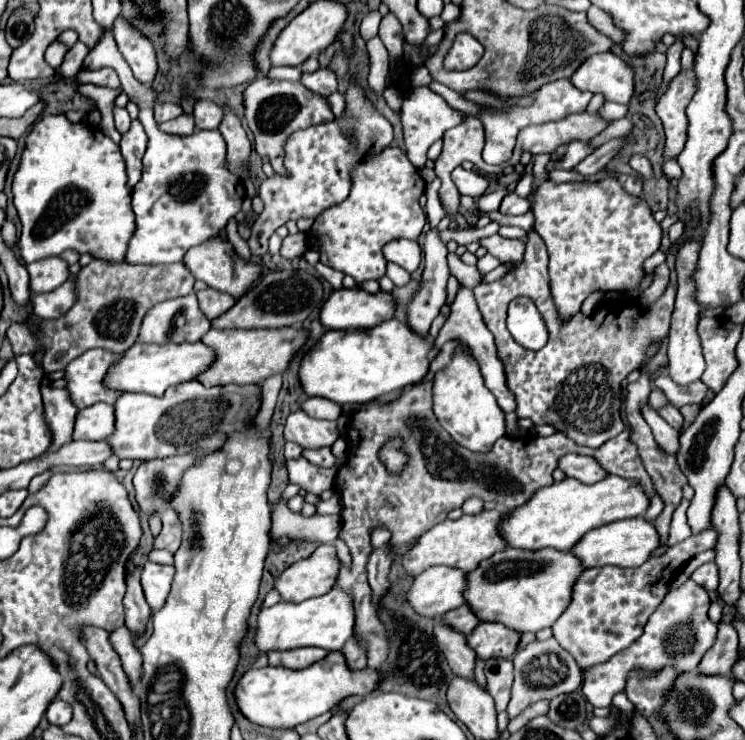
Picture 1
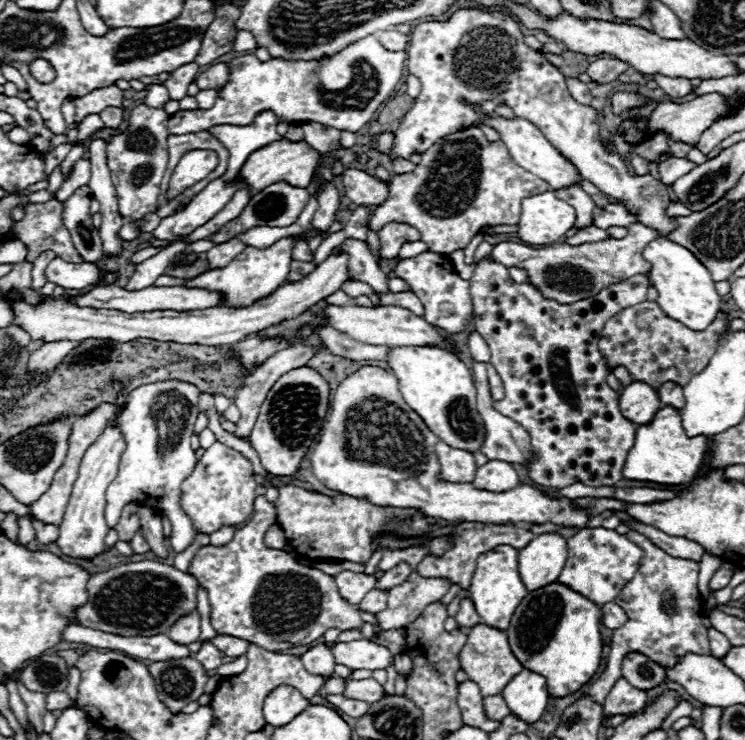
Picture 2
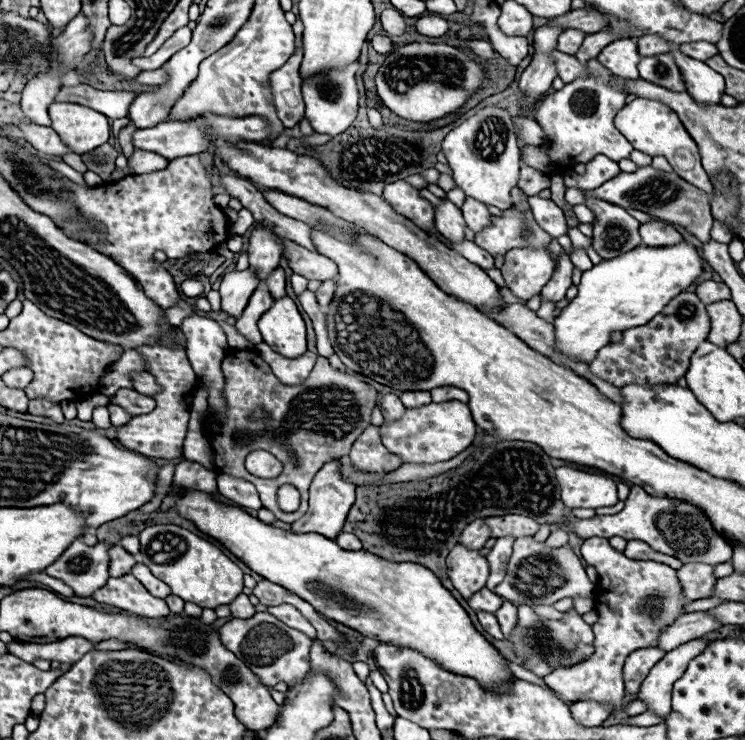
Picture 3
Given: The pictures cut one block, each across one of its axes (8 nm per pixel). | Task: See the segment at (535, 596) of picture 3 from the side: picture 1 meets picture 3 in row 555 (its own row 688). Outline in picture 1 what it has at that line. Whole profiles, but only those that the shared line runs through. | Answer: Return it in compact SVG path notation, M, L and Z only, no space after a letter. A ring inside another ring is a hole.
M556 638L532 640L524 648L520 648L512 660L514 660L514 686L508 704L510 718L518 716L526 706L534 704L540 698L554 698L558 694L568 694L582 684L580 666L576 664L576 660L572 660L570 652L564 652L564 648L556 644Z

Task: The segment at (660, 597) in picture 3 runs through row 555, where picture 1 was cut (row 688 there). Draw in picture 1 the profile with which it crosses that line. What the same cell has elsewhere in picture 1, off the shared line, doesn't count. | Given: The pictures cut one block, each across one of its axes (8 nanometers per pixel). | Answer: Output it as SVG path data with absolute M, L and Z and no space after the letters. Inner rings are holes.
M686 580L680 588L670 590L668 596L664 596L660 608L656 608L656 612L648 618L644 634L634 644L616 652L612 660L606 660L604 664L594 664L592 668L588 668L588 672L584 672L582 694L586 696L586 700L592 706L608 708L612 696L616 692L624 692L626 674L632 668L642 668L648 672L660 670L662 666L674 666L680 668L682 672L694 670L716 638L716 624L708 618L708 608L710 608L708 592L698 584L694 584L692 580Z

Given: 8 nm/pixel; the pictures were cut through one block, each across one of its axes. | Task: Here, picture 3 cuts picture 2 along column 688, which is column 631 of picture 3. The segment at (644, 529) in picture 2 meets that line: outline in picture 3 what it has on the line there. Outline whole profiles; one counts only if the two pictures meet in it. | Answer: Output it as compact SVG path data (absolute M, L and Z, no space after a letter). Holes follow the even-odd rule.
M630 540L624 554L632 560L654 560L654 562L662 562L662 564L668 564L672 566L674 570L678 570L682 566L682 562L678 558L672 558L668 554L660 554L656 550L652 550L646 542L640 542L640 540Z

